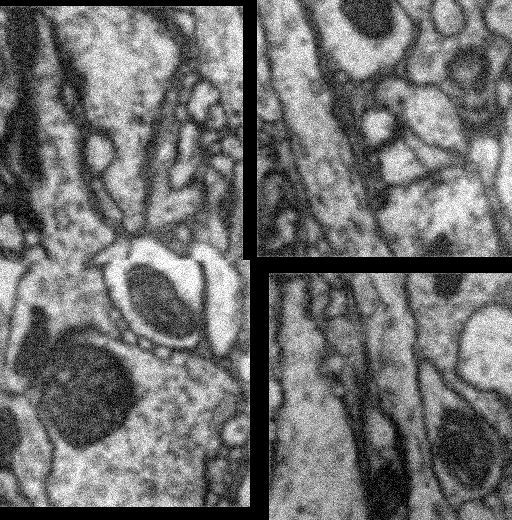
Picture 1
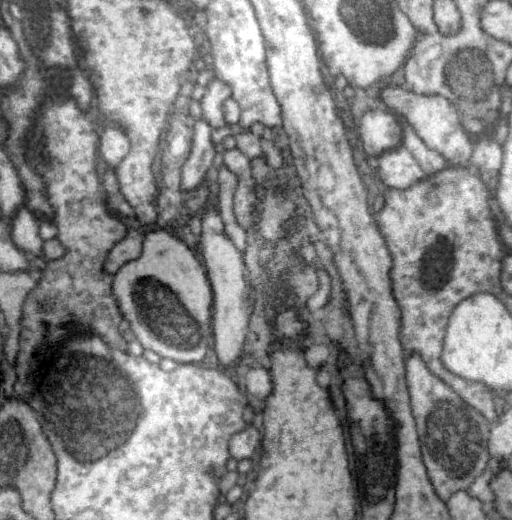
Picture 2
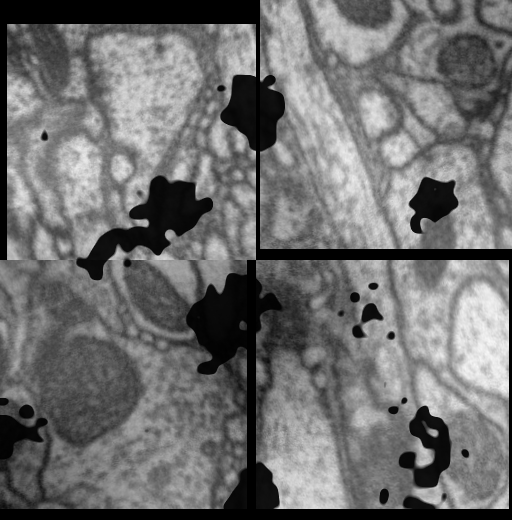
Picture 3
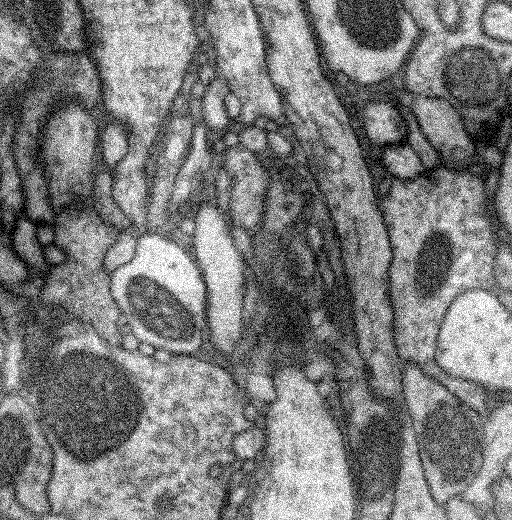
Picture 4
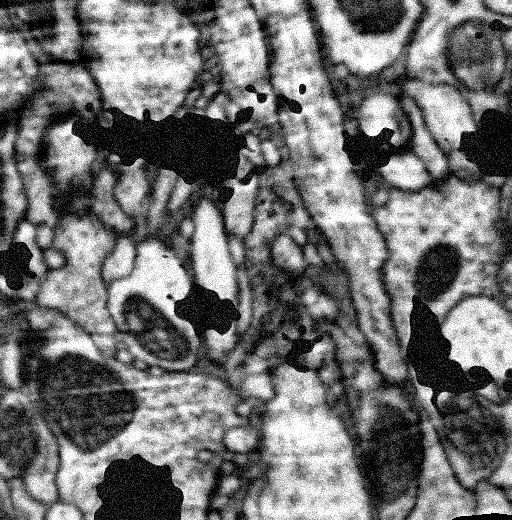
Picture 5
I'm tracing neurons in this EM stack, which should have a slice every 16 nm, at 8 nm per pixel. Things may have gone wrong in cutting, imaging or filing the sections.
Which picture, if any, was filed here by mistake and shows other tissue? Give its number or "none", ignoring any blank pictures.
none

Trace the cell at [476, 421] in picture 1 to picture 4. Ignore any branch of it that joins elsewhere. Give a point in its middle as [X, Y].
[450, 437]

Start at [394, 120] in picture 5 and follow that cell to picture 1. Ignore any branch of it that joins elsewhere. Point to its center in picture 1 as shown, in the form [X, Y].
[379, 126]

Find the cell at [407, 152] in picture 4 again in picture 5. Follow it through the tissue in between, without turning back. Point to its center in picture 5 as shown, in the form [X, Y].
[406, 171]

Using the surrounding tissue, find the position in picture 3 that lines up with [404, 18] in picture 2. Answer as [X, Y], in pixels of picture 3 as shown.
[398, 0]

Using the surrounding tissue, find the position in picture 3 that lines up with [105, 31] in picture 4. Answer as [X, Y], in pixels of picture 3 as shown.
[113, 80]

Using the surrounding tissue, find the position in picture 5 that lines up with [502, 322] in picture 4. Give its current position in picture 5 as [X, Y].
[504, 324]

